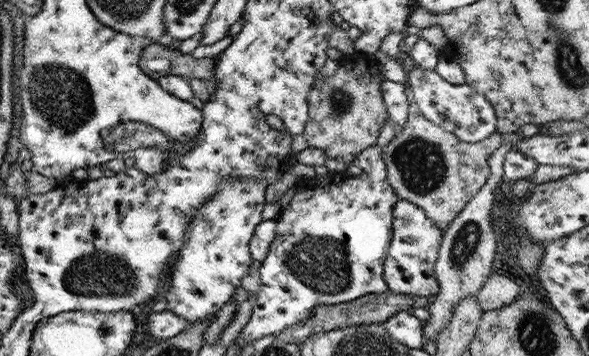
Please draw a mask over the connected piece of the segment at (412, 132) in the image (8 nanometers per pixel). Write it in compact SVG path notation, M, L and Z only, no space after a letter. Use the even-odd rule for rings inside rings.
M410 111L407 122L381 152L388 168L388 180L399 199L414 203L425 211L445 233L454 218L468 205L490 175L488 155L500 145L500 132L491 133L476 143L459 140L457 135L440 127L420 112Z

